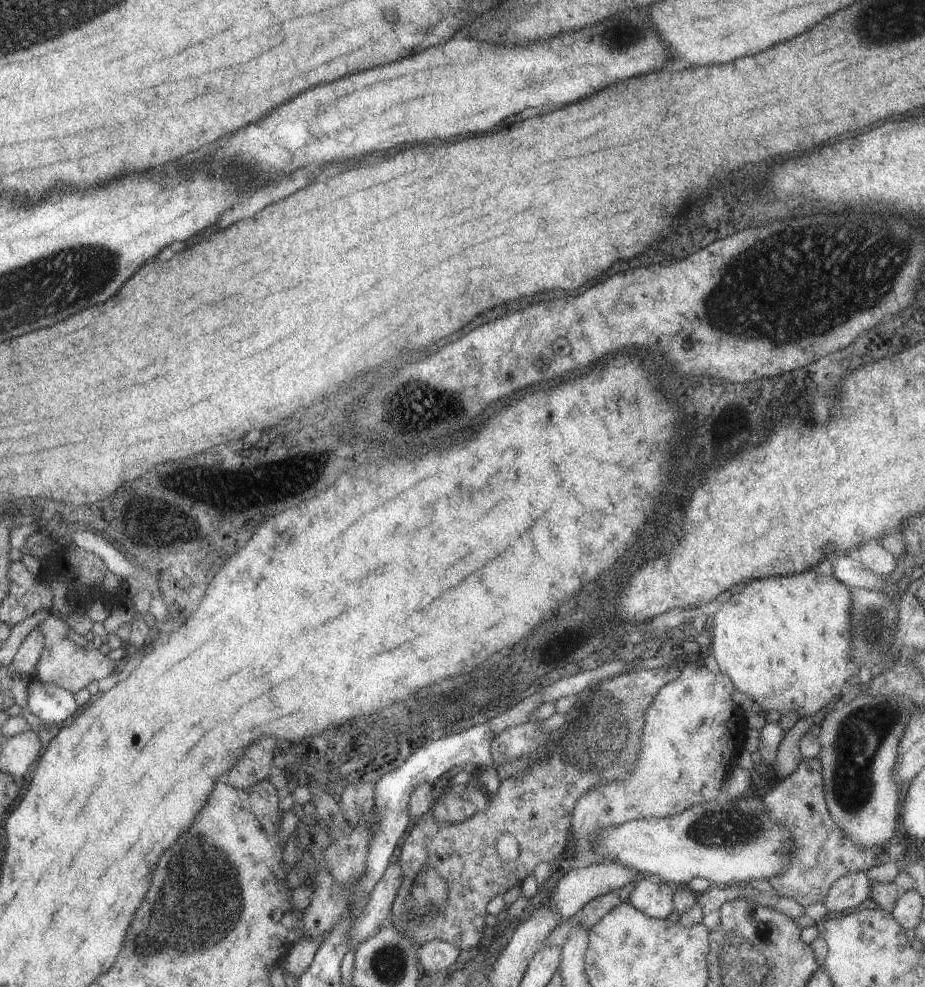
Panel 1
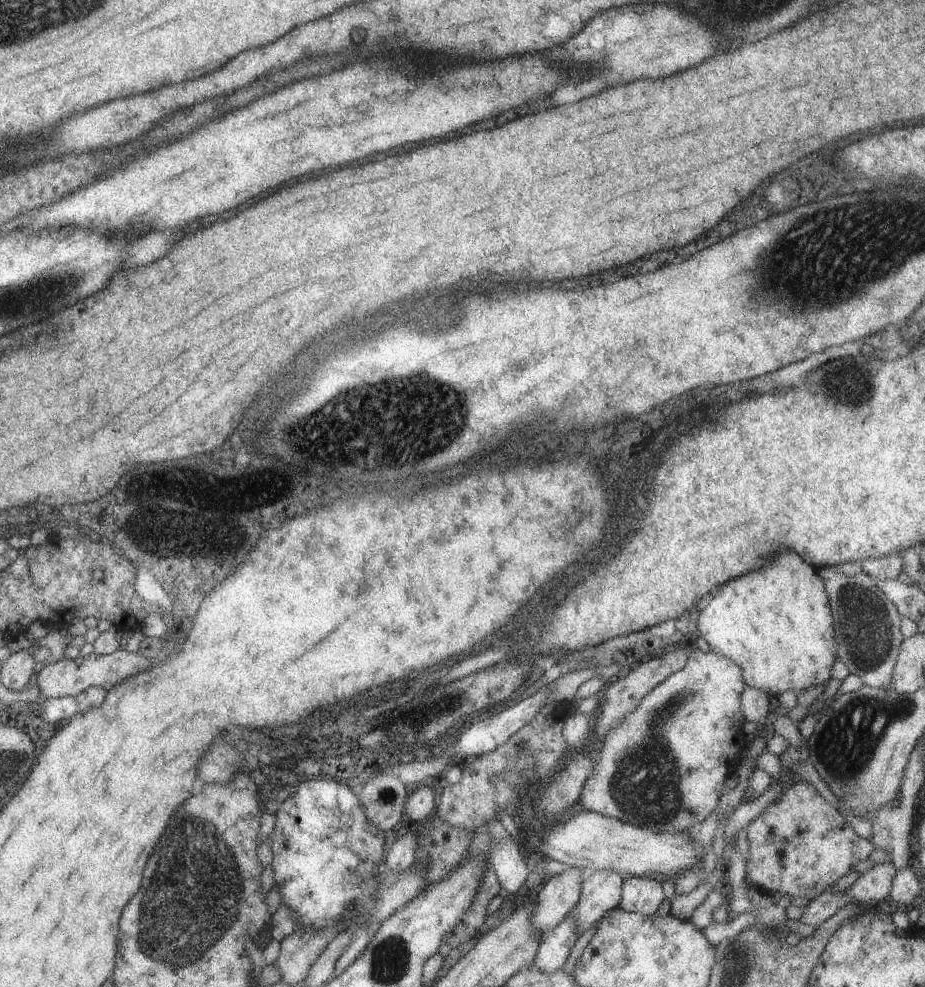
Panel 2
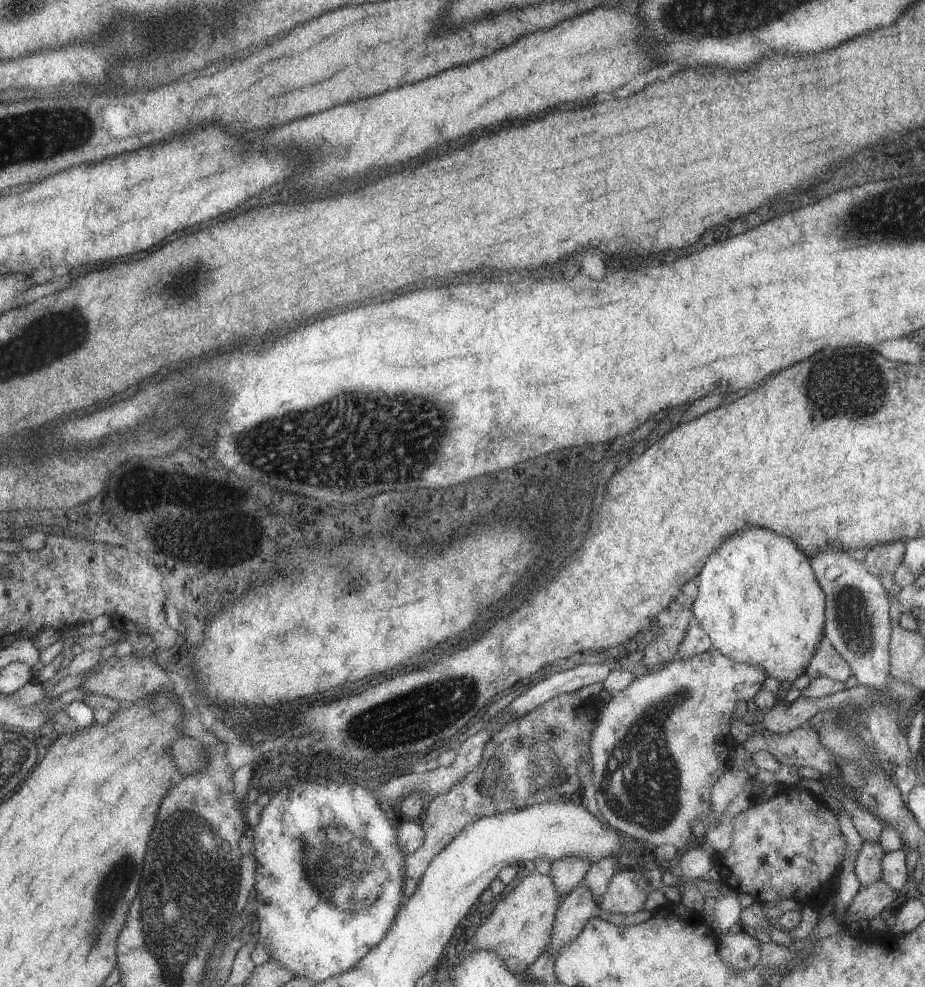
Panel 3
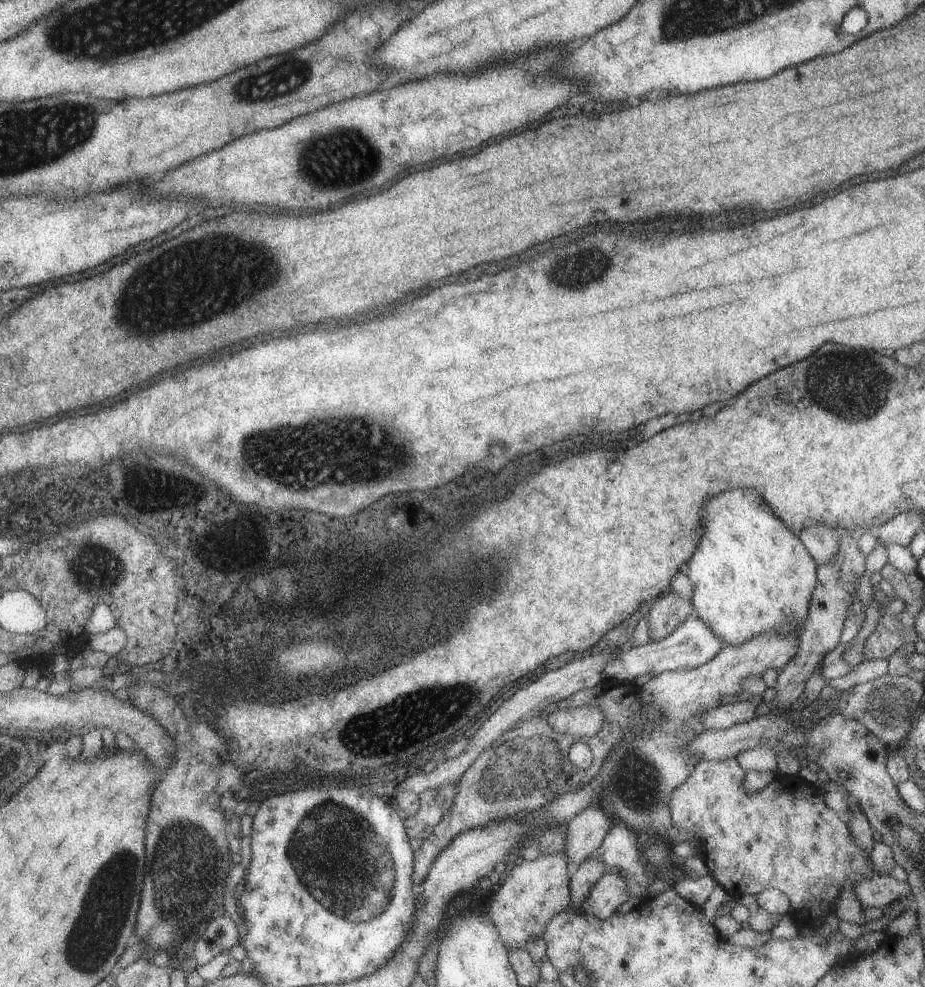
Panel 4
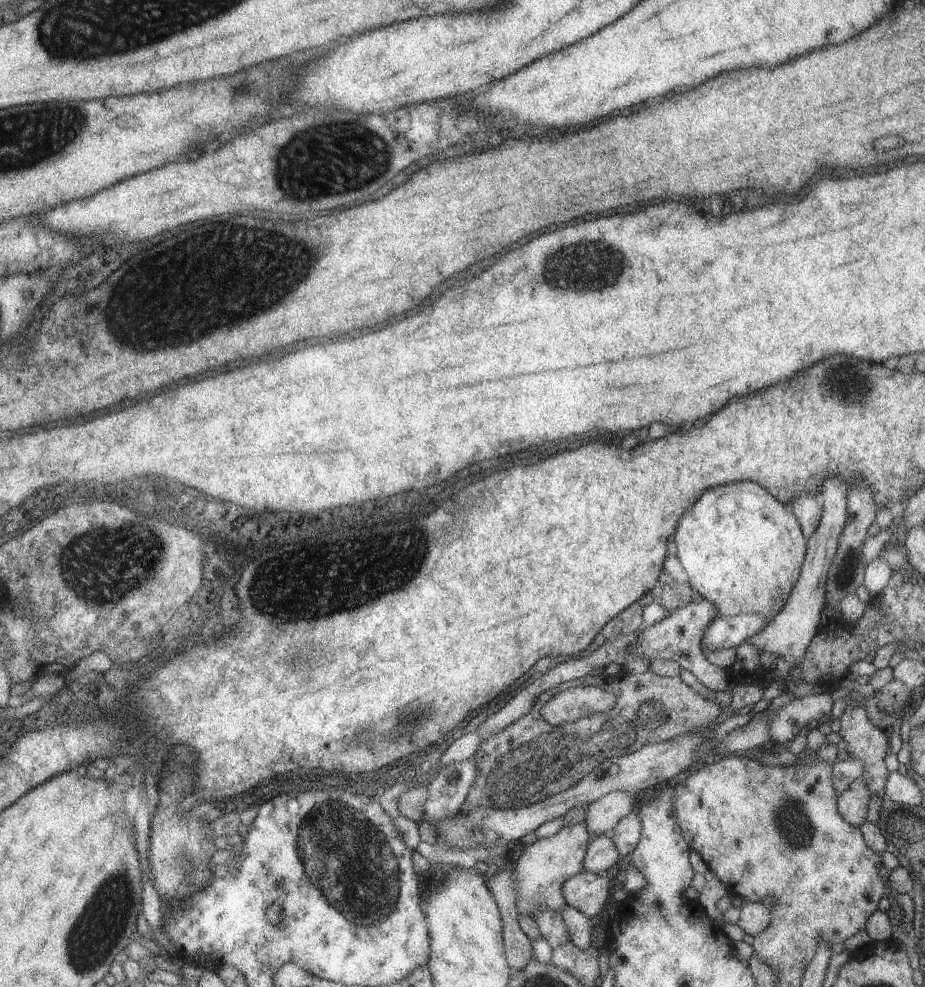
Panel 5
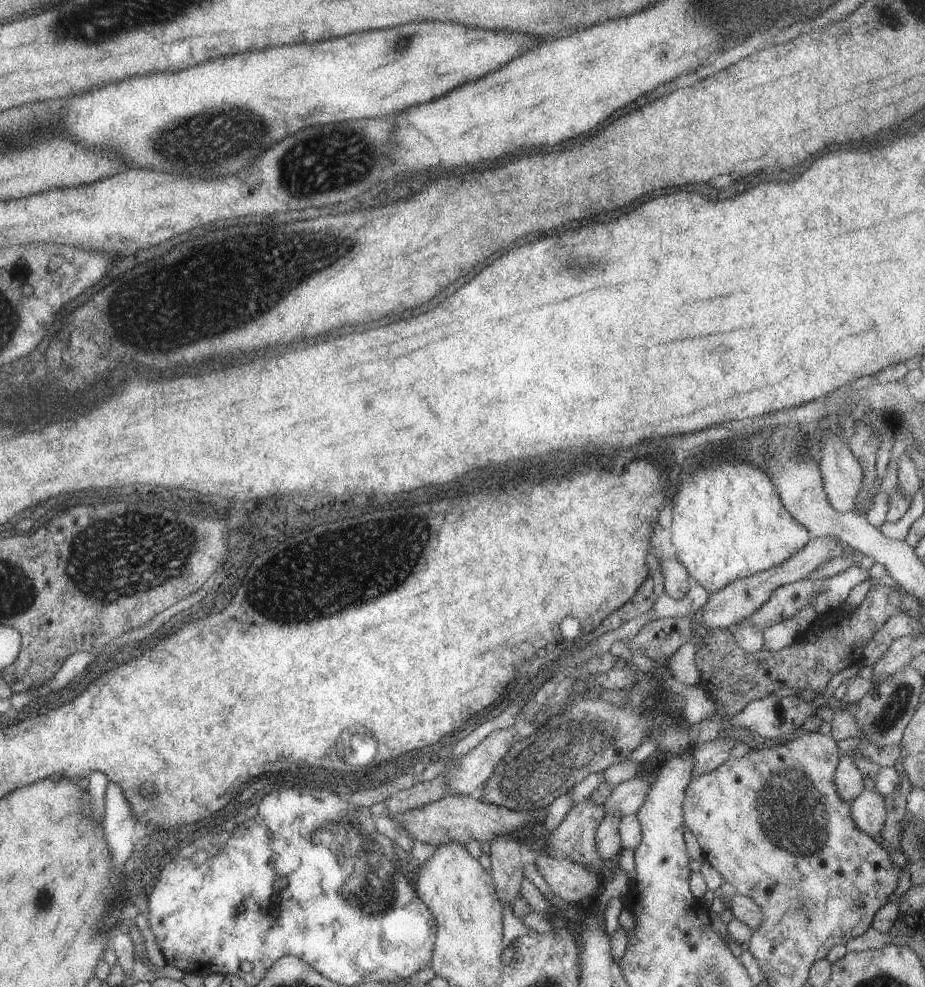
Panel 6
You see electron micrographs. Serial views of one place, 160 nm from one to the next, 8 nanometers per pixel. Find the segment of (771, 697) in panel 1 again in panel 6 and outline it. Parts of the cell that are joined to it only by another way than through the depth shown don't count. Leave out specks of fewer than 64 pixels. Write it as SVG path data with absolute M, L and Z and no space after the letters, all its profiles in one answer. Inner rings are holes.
M711 444L698 452L690 452L681 458L679 472L675 472L671 484L672 513L670 518L670 541L676 550L677 560L685 567L692 584L699 585L708 594L721 590L735 579L751 576L780 565L800 548L803 548L810 534L781 504L777 491L769 476L755 465L726 456L721 444Z

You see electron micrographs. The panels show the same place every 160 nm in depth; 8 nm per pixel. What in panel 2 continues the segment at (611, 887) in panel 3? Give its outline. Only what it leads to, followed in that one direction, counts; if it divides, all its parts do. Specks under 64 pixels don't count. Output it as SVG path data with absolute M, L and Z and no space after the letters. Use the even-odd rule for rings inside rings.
M626 876L623 878L618 906L628 913L651 916L664 898L661 879L651 876Z

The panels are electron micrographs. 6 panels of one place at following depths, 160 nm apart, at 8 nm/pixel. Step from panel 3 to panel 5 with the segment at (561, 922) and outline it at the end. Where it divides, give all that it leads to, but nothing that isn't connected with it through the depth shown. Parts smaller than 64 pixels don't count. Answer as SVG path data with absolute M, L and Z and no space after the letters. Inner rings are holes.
M608 834L596 836L588 844L582 860L582 870L595 873L612 867L621 858Z

